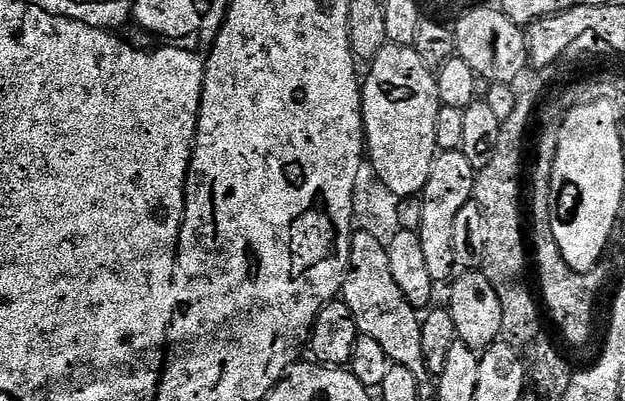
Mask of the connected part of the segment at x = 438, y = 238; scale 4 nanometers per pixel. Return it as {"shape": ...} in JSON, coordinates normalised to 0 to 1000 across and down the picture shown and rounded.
{"shape":[[[739,374],[710,377],[698,384],[690,439],[680,461],[680,471],[674,479],[677,501],[674,561],[667,579],[674,601],[674,621],[680,631],[680,661],[686,668],[691,708],[720,708],[730,683],[726,551],[739,516],[757,496],[762,444],[762,421],[757,411],[750,411],[750,392],[744,392]]]}

